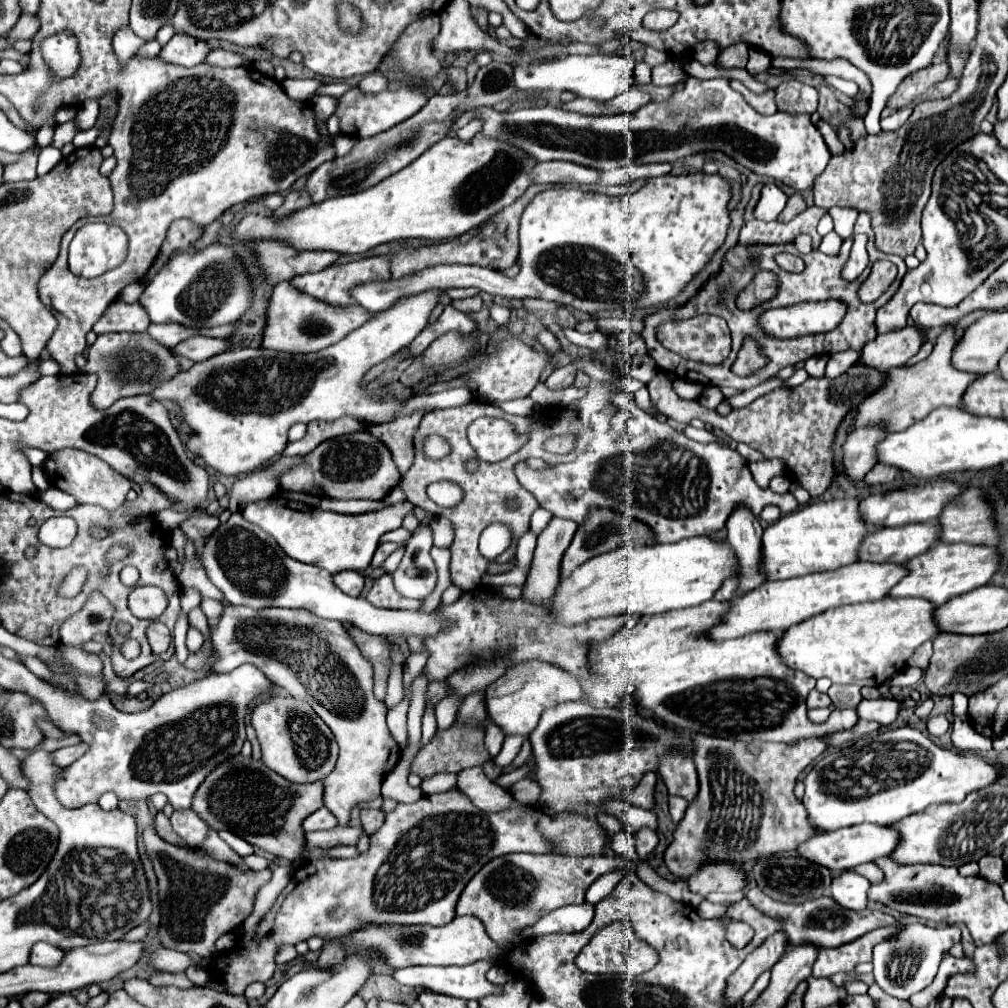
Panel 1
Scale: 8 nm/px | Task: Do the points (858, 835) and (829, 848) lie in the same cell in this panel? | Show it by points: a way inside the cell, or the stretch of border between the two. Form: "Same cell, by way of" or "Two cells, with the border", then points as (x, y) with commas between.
Same cell, by way of (846, 849)

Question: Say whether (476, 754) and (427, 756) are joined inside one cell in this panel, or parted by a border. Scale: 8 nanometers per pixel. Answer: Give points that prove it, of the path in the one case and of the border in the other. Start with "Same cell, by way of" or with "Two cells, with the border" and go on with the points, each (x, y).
Same cell, by way of (446, 758), (435, 752)

